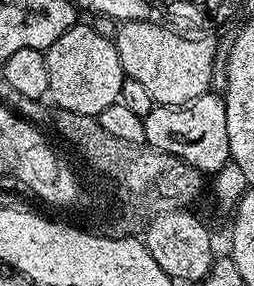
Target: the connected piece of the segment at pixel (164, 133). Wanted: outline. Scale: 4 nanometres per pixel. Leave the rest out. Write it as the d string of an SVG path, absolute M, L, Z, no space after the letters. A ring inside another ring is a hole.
M219 94L203 95L181 107L153 106L152 112L144 118L144 128L146 129L144 142L149 147L162 153L170 153L174 157L182 157L182 161L194 165L199 171L215 173L230 162L230 137L226 137L226 105Z

